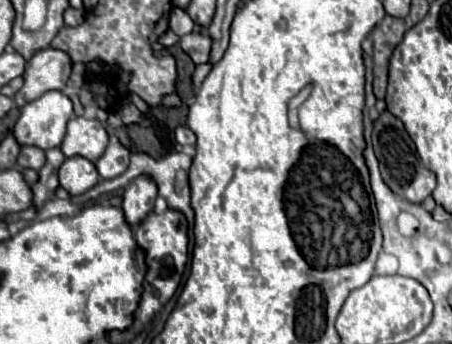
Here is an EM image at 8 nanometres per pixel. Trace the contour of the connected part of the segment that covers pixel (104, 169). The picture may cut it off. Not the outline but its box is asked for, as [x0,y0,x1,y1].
[96,136,130,180]

